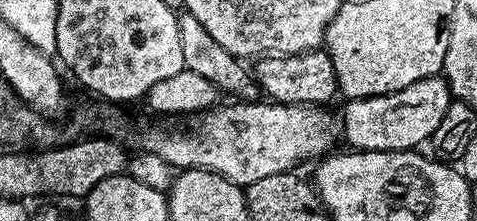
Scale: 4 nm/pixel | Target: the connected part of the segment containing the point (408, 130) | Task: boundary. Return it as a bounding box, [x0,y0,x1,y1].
[340,76,452,152]

